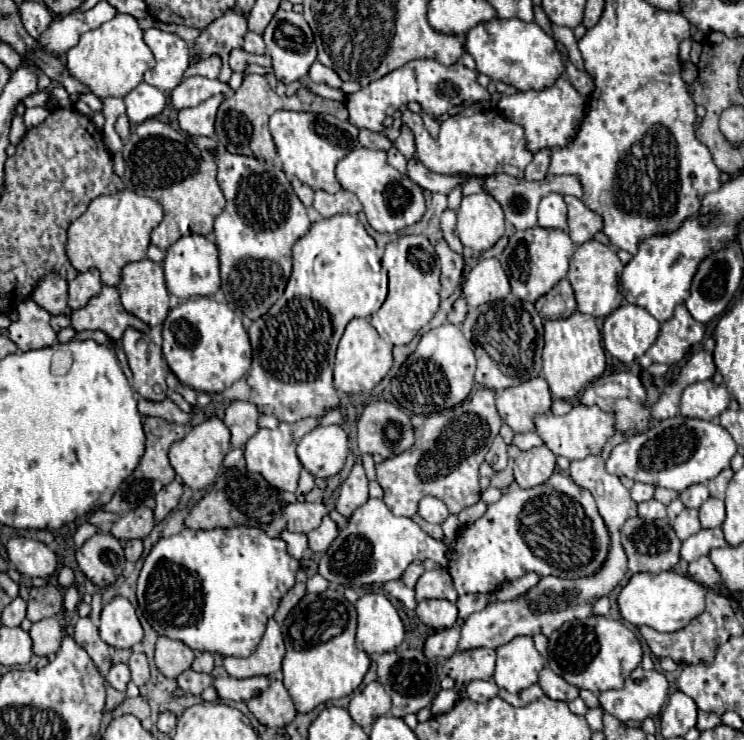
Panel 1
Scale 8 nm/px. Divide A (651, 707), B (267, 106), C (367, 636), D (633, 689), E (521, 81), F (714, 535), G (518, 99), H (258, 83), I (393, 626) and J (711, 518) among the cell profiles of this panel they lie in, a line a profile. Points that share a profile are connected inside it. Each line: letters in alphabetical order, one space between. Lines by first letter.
A D
B H
C I
E
F
G
J

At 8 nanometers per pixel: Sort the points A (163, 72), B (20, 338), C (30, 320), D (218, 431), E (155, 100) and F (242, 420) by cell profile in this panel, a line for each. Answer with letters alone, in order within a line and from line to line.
A
B C
D
E
F

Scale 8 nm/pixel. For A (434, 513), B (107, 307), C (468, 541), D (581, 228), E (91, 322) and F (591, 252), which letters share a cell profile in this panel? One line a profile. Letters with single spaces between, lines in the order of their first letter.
A
B E
C
D
F

